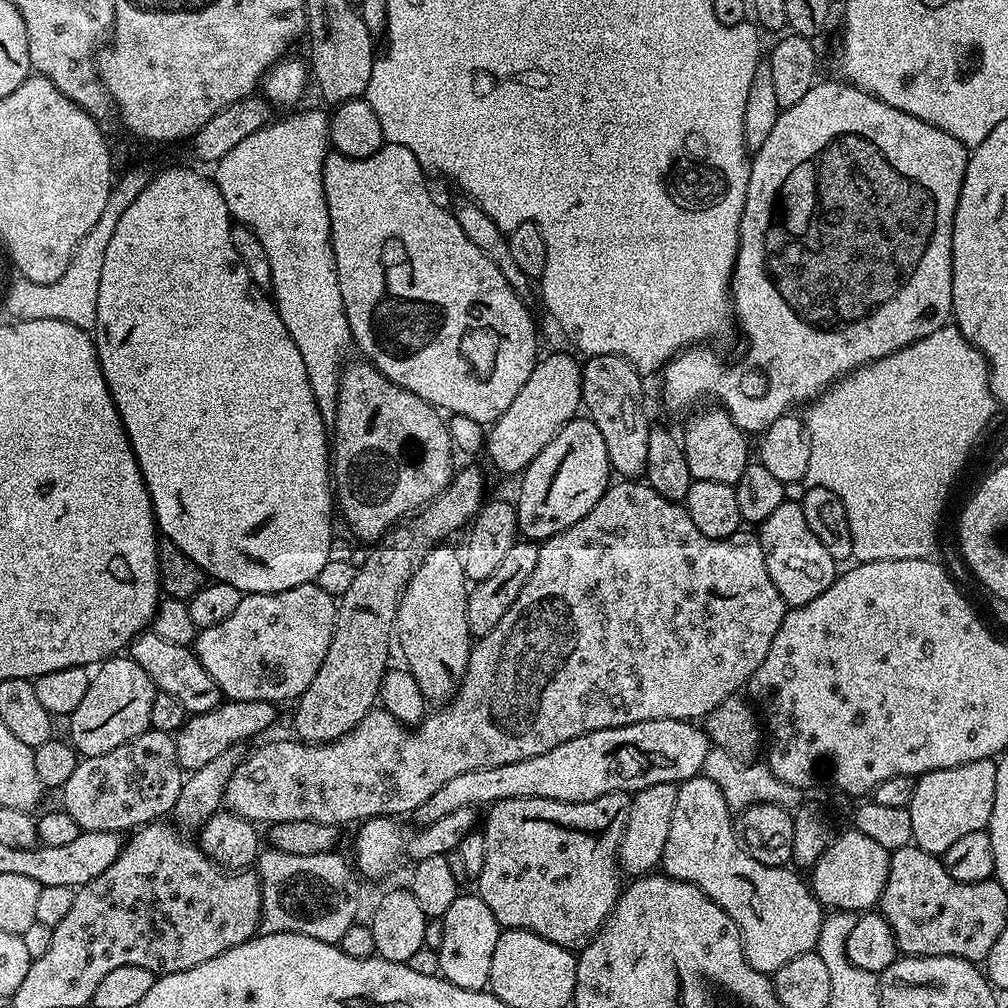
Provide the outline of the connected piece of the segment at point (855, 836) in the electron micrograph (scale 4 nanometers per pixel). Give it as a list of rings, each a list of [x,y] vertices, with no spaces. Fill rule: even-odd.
[[[847,831],[837,835],[810,868],[810,887],[825,909],[859,914],[879,905],[890,870],[890,854],[878,842],[866,838],[866,834]]]

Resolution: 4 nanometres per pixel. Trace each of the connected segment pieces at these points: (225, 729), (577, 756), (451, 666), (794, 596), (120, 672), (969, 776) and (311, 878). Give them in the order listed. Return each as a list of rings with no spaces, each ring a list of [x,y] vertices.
[[[228,700],[209,712],[189,715],[174,733],[177,762],[188,772],[206,766],[206,762],[210,762],[210,758],[218,758],[222,750],[230,750],[243,745],[243,740],[252,740],[262,735],[275,722],[276,708],[277,705],[270,700]]]
[[[651,720],[650,722],[634,722],[630,726],[618,726],[606,730],[594,730],[581,736],[562,742],[562,746],[554,746],[554,750],[546,750],[546,754],[534,754],[534,758],[522,758],[522,762],[510,762],[506,766],[494,766],[482,770],[466,770],[466,774],[458,774],[450,778],[450,782],[430,794],[422,806],[414,813],[417,825],[438,822],[446,814],[454,814],[454,810],[491,806],[500,800],[510,798],[550,798],[558,802],[586,802],[611,792],[635,794],[646,786],[659,784],[679,785],[681,780],[689,780],[691,776],[701,775],[704,762],[708,757],[710,741],[699,723],[690,720]]]
[[[448,546],[429,550],[409,578],[400,596],[400,605],[396,607],[395,643],[400,643],[400,652],[405,660],[403,663],[428,702],[447,702],[455,696],[464,679],[474,643],[466,622],[470,582],[464,577],[459,551],[455,547],[444,547]]]
[[[792,498],[785,499],[774,514],[761,522],[758,526],[758,535],[762,554],[766,558],[766,570],[770,574],[770,582],[778,590],[788,608],[801,608],[806,602],[814,602],[822,590],[836,581],[838,566],[826,546],[816,537],[816,532],[806,526],[805,505],[795,504]]]
[[[117,654],[103,661],[91,673],[82,703],[71,714],[72,747],[81,757],[102,755],[138,738],[150,728],[150,705],[154,703],[156,693],[146,670],[127,655]]]
[[[990,759],[926,772],[919,777],[914,786],[914,798],[910,798],[907,806],[912,843],[927,852],[943,854],[965,834],[985,831],[994,810],[995,773],[996,760]]]
[[[275,850],[261,851],[254,871],[260,877],[262,906],[259,931],[293,932],[339,945],[345,930],[357,923],[356,880],[353,865],[335,851],[322,854],[286,854]]]

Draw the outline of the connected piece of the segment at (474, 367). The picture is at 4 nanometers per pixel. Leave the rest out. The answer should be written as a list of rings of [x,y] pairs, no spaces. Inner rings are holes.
[[[332,150],[324,160],[322,182],[330,214],[330,234],[338,274],[338,290],[342,290],[342,306],[346,310],[355,347],[357,349],[360,347],[360,352],[364,355],[361,357],[376,367],[387,380],[410,390],[433,408],[453,416],[465,415],[466,418],[483,426],[490,426],[510,407],[510,402],[514,402],[518,390],[522,390],[526,378],[530,378],[530,370],[534,370],[538,359],[536,324],[532,321],[527,306],[524,305],[527,303],[521,296],[514,294],[506,278],[502,278],[498,266],[494,266],[494,262],[490,262],[490,258],[486,258],[486,254],[482,254],[482,250],[478,250],[478,246],[474,246],[474,242],[470,242],[470,238],[462,234],[462,226],[458,226],[455,215],[449,209],[447,212],[438,201],[432,200],[432,192],[428,189],[429,177],[418,162],[418,158],[407,154],[384,155],[377,154],[370,158],[349,160],[347,156]]]

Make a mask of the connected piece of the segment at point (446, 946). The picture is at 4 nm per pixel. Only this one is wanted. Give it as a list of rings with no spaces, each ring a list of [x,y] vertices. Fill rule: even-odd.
[[[461,894],[454,898],[450,910],[443,916],[440,976],[454,986],[478,992],[489,987],[490,962],[494,959],[494,946],[498,946],[501,926],[490,914],[490,906],[478,894]]]

